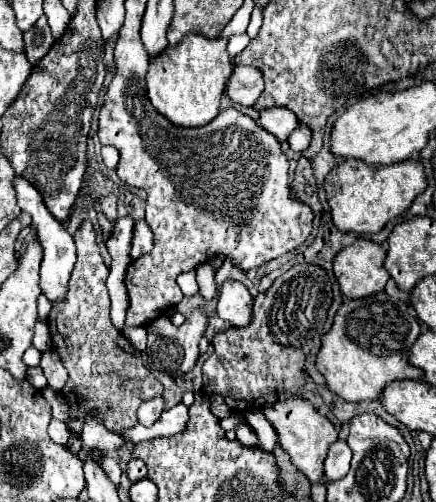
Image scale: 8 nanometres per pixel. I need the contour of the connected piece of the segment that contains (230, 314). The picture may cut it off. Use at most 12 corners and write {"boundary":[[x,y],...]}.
{"boundary":[[226,279],[218,295],[216,313],[234,327],[250,323],[248,289]]}

